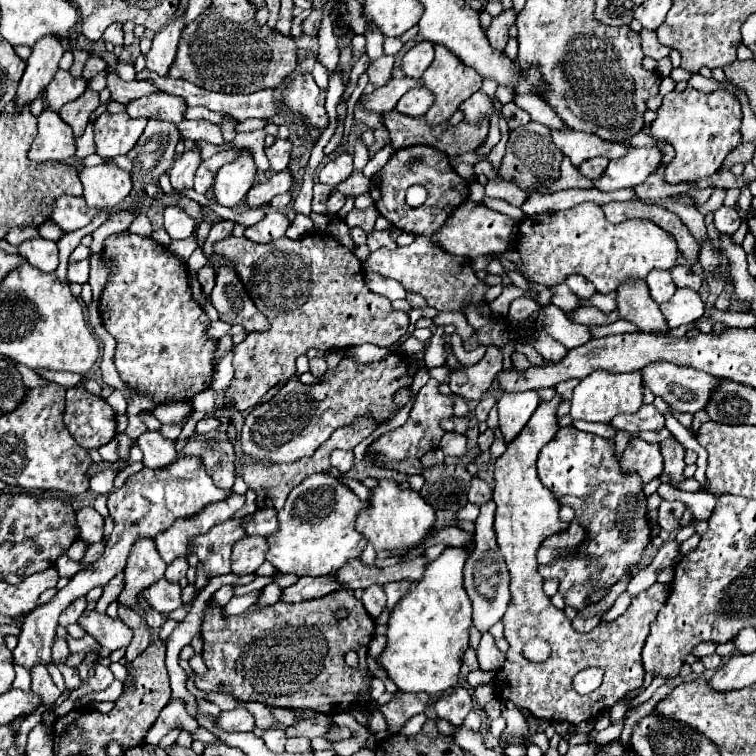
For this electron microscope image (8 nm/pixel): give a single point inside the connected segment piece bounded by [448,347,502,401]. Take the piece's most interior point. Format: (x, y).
(471, 383)

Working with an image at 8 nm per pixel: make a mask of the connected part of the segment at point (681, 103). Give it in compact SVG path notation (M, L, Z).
M688 87L682 93L668 93L658 109L656 121L650 127L654 139L670 143L676 151L676 159L666 167L666 181L680 183L716 173L726 155L740 143L740 123L740 103L726 91L714 91L706 95Z

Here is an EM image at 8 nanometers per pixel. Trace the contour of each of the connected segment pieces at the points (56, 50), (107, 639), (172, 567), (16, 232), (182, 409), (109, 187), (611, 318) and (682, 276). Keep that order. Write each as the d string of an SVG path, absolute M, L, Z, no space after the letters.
M42 37L32 47L32 55L26 61L26 71L18 87L18 105L32 103L42 89L52 81L58 71L58 61L64 55L64 47L58 37Z
M96 609L82 613L78 625L110 651L128 647L132 641L132 629L126 623L120 619L110 619L106 613L98 613Z
M176 557L176 559L168 565L164 577L166 577L168 581L178 583L182 577L186 577L186 571L188 571L188 561L186 561L184 557Z
M30 226L14 227L7 233L5 240L11 245L18 246L25 240L32 239L38 235L39 233L37 228Z
M170 401L156 405L156 409L152 409L152 415L160 419L160 423L180 423L182 417L190 411L192 407L188 401Z
M100 163L90 169L82 169L78 173L82 187L84 187L84 199L86 205L94 209L102 207L118 207L128 193L132 191L132 177L124 169L120 169L116 163Z
M594 306L579 307L572 311L568 317L575 323L585 324L588 326L608 325L621 319L617 309L611 314L606 315Z
M676 265L670 271L672 271L676 287L688 287L688 289L694 289L694 291L700 289L702 277L690 265Z

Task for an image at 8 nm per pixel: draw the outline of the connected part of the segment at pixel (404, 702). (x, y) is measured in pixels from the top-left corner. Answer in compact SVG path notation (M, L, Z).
M406 693L404 697L394 699L394 701L390 701L388 705L372 707L372 709L382 711L382 715L386 717L388 727L392 729L392 733L398 733L398 731L402 729L402 725L404 725L410 717L414 717L414 715L418 715L418 713L424 711L426 703L428 703L426 693L424 693L424 695L420 695L420 693Z

